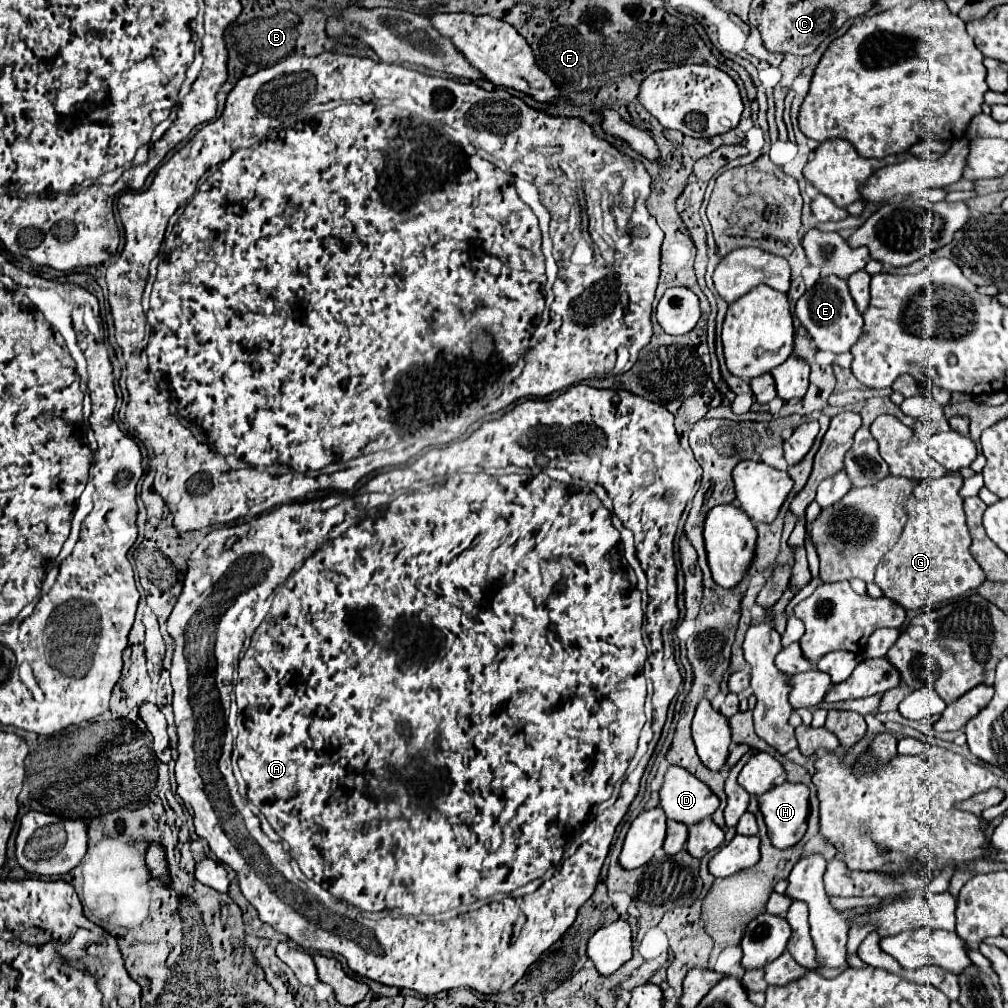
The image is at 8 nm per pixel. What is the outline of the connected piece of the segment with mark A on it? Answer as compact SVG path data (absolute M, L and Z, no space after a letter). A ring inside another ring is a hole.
M573 385L573 387L571 387L571 389L567 389L567 391L565 391L565 393L561 393L561 395L559 395L559 397L557 397L557 399L553 399L553 401L549 401L549 399L529 399L529 401L523 401L523 403L519 403L519 405L515 405L515 409L511 409L511 411L509 411L509 413L505 413L505 415L503 415L503 417L499 417L499 419L491 419L491 421L485 421L485 423L483 423L483 420L484 420L484 418L485 418L485 417L483 417L483 419L479 419L479 421L475 421L475 423L471 423L471 425L469 425L469 427L467 427L467 431L465 431L465 433L463 433L463 435L459 435L459 437L457 437L457 439L456 439L456 440L458 440L458 438L463 438L463 441L459 441L459 443L458 443L458 444L451 444L451 446L449 446L449 444L448 444L448 446L447 446L447 447L443 447L443 448L439 448L439 449L436 449L436 448L435 448L435 449L433 449L433 450L431 450L431 447L432 447L432 446L433 446L433 447L434 447L434 446L437 446L437 443L438 443L438 447L439 447L439 446L443 446L443 445L441 445L441 443L443 443L443 442L444 442L444 444L445 444L445 433L431 433L431 435L439 435L439 439L437 439L437 437L431 437L431 439L427 439L427 445L425 445L425 447L423 447L423 449L419 449L419 453L417 453L417 455L415 455L415 457L411 457L411 459L409 459L409 461L407 461L407 463L405 463L405 465L387 465L387 467L381 467L381 469L377 469L377 470L379 470L379 473L378 473L378 474L377 474L377 475L376 475L376 476L374 476L374 477L372 477L372 478L371 478L371 479L369 479L369 480L368 480L368 481L367 481L367 482L366 482L366 484L365 484L365 485L363 485L363 486L362 486L362 487L361 487L361 488L360 488L360 489L358 489L358 490L357 490L357 492L355 492L355 494L354 494L354 495L347 495L347 496L346 496L346 497L345 497L345 495L341 495L341 493L335 493L335 495L333 495L333 497L325 497L325 499L313 499L313 501L305 501L305 503L287 503L287 505L281 505L281 507L277 507L277 509L273 509L273 511L271 511L271 513L265 513L265 515L261 515L261 517L257 517L257 519L251 519L251 521L247 521L247 523L243 523L243 525L229 525L229 527L225 527L225 525L223 525L223 527L215 527L215 529L213 529L213 531L211 531L211 533L209 533L209 535L207 535L207 537L205 537L205 539L203 539L203 541L201 541L201 543L199 543L199 547L197 547L197 549L195 549L195 551L193 551L193 555L191 555L191 559L189 559L189 563L187 563L187 565L189 565L189 567L187 567L187 573L185 573L185 581L183 581L183 591L181 591L181 595L179 595L179 599L177 599L177 605L175 605L175 609L173 609L173 613L171 613L171 617L169 617L169 621L167 621L167 631L169 631L169 635L171 635L171 637L173 637L173 639L175 639L175 653L173 653L173 671L169 671L169 673L171 673L171 685L173 685L173 711L175 711L175 725L177 725L177 735L179 735L179 757L177 757L177 765L175 765L175 777L177 777L177 785L179 785L179 787L177 787L177 793L179 793L179 795L181 795L181 799L183 799L183 803L185 803L185 807L187 807L187 809L189 809L189 811L191 811L191 815L193 815L193 823L195 823L195 833L197 833L197 835L199 835L199 837L203 837L203 839L205 839L205 841L207 841L207 843L209 843L209 849L211 849L211 851L213 851L213 853L215 853L215 855L217 855L217 859L219 859L219 861L223 861L223 863L225 863L225 865L229 865L229 867L231 867L231 869L235 869L235 873L237 873L237 879L239 879L239 885L241 885L241 893L243 893L243 895L245 895L245 899L247 899L247 901L249 901L249 903L251 903L251 905L253 905L253 907L255 907L255 909L257 909L257 913L259 913L259 919L261 919L261 921L263 921L263 923L267 923L267 925L271 925L271 927L273 927L273 929L275 929L275 931L279 931L279 933L283 933L283 935L285 935L285 937L289 937L289 939L291 939L291 941L295 941L295 943L297 943L297 945L301 945L301 947L303 947L303 949L317 949L317 951L331 951L331 953L337 953L337 955L343 955L343 957L345 957L345 959L347 959L347 965L349 965L349 967L351 967L351 969L353 969L353 971L355 971L355 973L359 973L359 975L361 975L361 977L369 977L369 979L373 979L373 981L379 981L379 983L383 983L383 985L395 985L395 987L405 987L405 989L413 989L413 991L417 991L417 993L421 993L421 995L435 995L435 993L439 993L439 991L445 991L445 989L457 989L457 987L469 987L469 989L475 989L475 991L479 991L479 993L487 993L487 995L491 995L491 993L499 993L499 991L507 991L507 989L511 989L511 987L513 987L513 985L515 985L515 983L517 983L517 981L519 981L519 979L521 979L521 977L523 977L523 975L525 975L525 971L527 971L527 969L529 969L529 965L531 965L531 963L535 963L535 961L537 961L537 957L539 957L539 955L541 955L541 953L543 953L543 951L547 951L547 949L549 949L549 947L551 947L551 945L553 945L553 943L555 943L555 941L557 941L557 939L559 939L559 937L563 937L563 933L565 933L565 931L567 931L567 929L569 929L569 927L571 927L571 925L573 925L573 921L575 921L575 917L577 917L577 911L579 911L579 907L581 907L581 905L583 905L583 903L585 903L585 901L587 901L587 899L589 899L589 897L591 897L591 895L593 895L593 891L595 891L595 887L597 887L597 881L599 881L599 873L601 873L601 867L603 867L603 861L605 861L605 857L607 857L607 853L609 853L609 847L611 847L611 841L613 841L613 835L615 835L615 827L617 827L617 825L619 825L619 821L621 821L621 819L623 819L623 815L625 815L625 813L627 813L627 811L628 811L628 809L629 809L629 807L630 807L630 805L631 805L631 801L633 801L633 799L635 799L635 795L637 795L637 794L638 794L638 791L639 791L639 779L641 779L641 778L642 778L642 776L643 776L643 773L644 773L644 771L645 771L645 768L646 768L646 767L647 767L647 764L648 764L648 762L649 762L649 759L650 759L650 757L651 757L651 756L652 756L652 754L653 754L653 752L654 752L654 750L655 750L655 747L656 747L656 745L657 745L657 742L658 742L658 741L659 741L659 739L660 739L660 736L661 736L661 732L662 732L662 729L663 729L663 726L664 726L664 724L665 724L665 721L666 721L666 717L667 717L667 711L668 711L668 709L669 709L669 703L671 703L671 699L673 699L673 697L675 697L675 695L677 695L677 693L679 693L679 692L680 692L680 691L681 691L681 689L682 689L682 686L683 686L683 685L682 685L682 684L683 684L683 678L682 678L682 676L681 676L681 674L680 674L680 671L679 671L679 667L678 667L678 665L677 665L677 663L676 663L676 661L675 661L675 657L663 657L663 655L661 655L661 653L663 653L663 647L661 647L661 649L653 649L653 651L655 651L655 653L653 653L653 657L651 657L651 663L653 663L653 667L657 667L657 669L651 669L651 668L652 668L652 667L651 667L651 666L649 666L649 665L648 665L648 666L647 666L647 670L646 670L646 668L645 668L645 669L644 669L644 671L643 671L643 663L645 663L645 659L647 659L647 651L648 651L648 656L649 656L649 655L650 655L650 654L651 654L651 653L652 653L652 649L651 649L651 644L650 644L650 641L649 641L649 639L648 639L648 637L644 637L644 643L643 643L643 611L644 611L644 612L645 612L645 611L646 611L646 608L647 608L647 627L645 627L645 629L647 629L647 633L649 633L649 637L653 637L653 639L655 639L655 637L657 637L657 639L659 639L659 637L661 637L661 629L663 629L663 625L667 625L667 623L677 623L677 621L679 621L679 607L677 607L677 567L675 567L675 553L673 553L673 539L675 539L675 531L677 531L677 525L679 525L679 519L681 519L681 513L683 513L683 509L685 509L685 505L687 505L687 501L689 501L689 497L691 497L691 493L693 493L693 489L695 489L695 485L697 485L697 479L699 479L699 475L697 475L697 465L695 465L695 461L693 461L693 457L691 457L691 455L689 455L689 453L687 453L687 451L685 451L685 449L683 449L683 447L681 447L681 443L679 443L679 435L677 435L677 431L675 431L675 427L673 427L673 415L671 415L671 413L669 413L669 411L667 411L667 409L665 409L665 407L661 407L661 405L659 405L659 403L653 403L653 401L647 401L647 399L643 399L643 397L639 397L639 395L635 395L635 393L631 393L631 391L623 391L623 389L621 389L621 391L615 391L615 389L595 389L595 387L589 387L589 385ZM539 453L543 453L543 455L545 455L545 457L547 457L547 459L549 459L549 464L548 464L548 465L547 465L547 466L546 466L546 467L544 467L544 468L540 468L540 470L539 470L539 472L538 472L538 473L539 473L539 475L533 475L533 471L532 471L532 472L531 472L531 471L527 471L527 472L526 472L526 473L523 473L523 474L514 474L514 473L509 473L509 474L506 474L506 468L502 468L502 467L507 467L507 465L514 465L514 466L515 466L515 465L517 465L517 467L520 467L520 468L521 468L521 467L529 467L529 469L531 469L531 467L535 467L535 459L537 459L537 455L539 455ZM607 507L613 507L613 509L615 509L615 514L614 514L614 513L613 513L613 512L611 512L611 513L609 513L609 509L607 509ZM243 561L255 561L255 563L251 563L251 567L253 567L253 569L251 569L251 571L271 571L271 579L269 579L269 577L267 577L267 575L259 575L259 573L231 573L231 571L233 571L233 569L229 569L229 571L227 571L227 569L225 569L225 563L237 563L237 571L239 571L239 563L243 563ZM581 583L585 583L585 585L587 585L587 591L581 591ZM225 591L233 591L233 595L237 595L237 598L236 598L236 599L235 599L235 600L234 600L234 602L233 602L233 603L234 603L234 604L232 604L232 605L231 605L231 606L230 606L230 607L229 607L229 608L228 608L228 609L227 609L227 611L225 611ZM569 591L575 591L575 593L573 593L573 595L575 595L575 597L573 597L573 599L575 599L575 601L557 601L557 599L561 599L561 595L563 595L563 593L565 593L565 595L567 595L567 593L569 593ZM559 603L561 603L561 605L563 605L563 607L567 607L567 613L571 613L571 615L569 615L569 623L573 623L573 625L575 625L575 627L571 627L571 631L569 631L569 633L571 633L571 637L573 637L573 639L575 639L575 641L573 641L573 639L565 639L565 635L561 635L561 623L565 623L565 619L561 619L561 605L559 605ZM238 663L239 663L239 669L237 669L237 671L239 671L239 679L237 679L237 683L235 683L235 692L234 692L234 690L232 690L232 692L231 692L231 689L233 689L233 672L234 672L234 670L235 670L235 669L236 669L236 668L237 668L237 667L238 667ZM643 674L648 674L648 676L651 676L651 681L653 681L653 684L652 684L652 682L651 682L651 681L650 681L650 680L649 680L649 681L648 681L648 682L647 682L647 691L645 691L645 677L643 677ZM229 693L231 693L231 697L233 697L233 703L232 703L232 706L231 706L231 707L232 707L232 708L234 708L234 709L235 709L235 708L237 708L237 707L236 707L236 702L235 702L235 699L236 699L236 698L235 698L235 695L237 695L237 705L239 705L239 711L241 711L241 717L243 717L243 723L241 723L241 727L239 727L239 730L238 730L238 735L237 735L237 737L236 737L236 738L234 738L234 743L233 743L233 737L231 737L231 729L229 729L229 725L227 725L227 715L229 715L229 705L231 705L231 697L229 697ZM625 769L627 769L627 772L626 772L626 776L627 776L627 779L625 779L625 781L623 781L623 779L621 779L621 777L623 777L623 775L625 775ZM595 807L596 807L596 808L608 808L608 807L609 807L609 809L597 809L597 813L595 813L595 835L593 835L593 837L591 837L591 839L589 839L589 841L585 841L585 843L583 843L583 845L581 845L581 847L579 847L579 849L577 849L577 847L578 847L578 844L577 844L577 843L576 843L576 842L575 842L575 841L574 841L574 843L572 843L572 844L571 844L571 841L573 841L573 839L575 839L575 833L577 833L577 835L579 835L579 833L581 833L581 829L583 829L583 827L585 827L585 823L589 823L589 819L591 819L591 813L593 813L593 809L595 809ZM565 851L569 851L569 852L570 852L570 851L574 851L574 853L575 853L575 855L571 855L571 857L569 857L569 859L565 859L565 863L563 863L563 865L561 865L561 867L559 867L559 869L557 869L557 871L555 871L555 870L556 870L556 868L555 868L555 865L557 865L557 863L559 863L559 861L561 861L561 857L563 857L563 855L565 855ZM541 878L542 878L542 880L546 880L546 879L547 879L547 881L543 881L543 883L541 883L541 887L539 887L539 885L540 885L540 884L529 884L529 883L530 883L530 882L531 882L531 881L533 881L533 880L536 880L536 879L541 879ZM522 886L524 886L524 896L525 896L525 897L524 897L524 896L520 896L520 897L512 897L512 896L511 896L511 893L512 893L512 892L513 892L513 891L515 891L515 890L516 890L516 889L518 889L518 888L519 888L519 887L522 887ZM498 893L502 893L502 894L505 894L505 895L506 895L506 896L510 896L510 897L505 897L505 899L501 899L501 901L497 901L497 902L496 902L496 901L493 901L493 902L491 902L491 903L489 903L489 905L483 905L483 907L479 907L479 909L477 909L477 910L475 910L475 911L471 911L471 910L470 910L470 906L471 906L471 904L473 904L473 903L475 903L475 902L476 902L476 901L479 901L479 900L485 900L485 899L488 899L488 898L490 898L490 897L491 897L491 896L493 896L493 895L495 895L495 894L498 894Z

